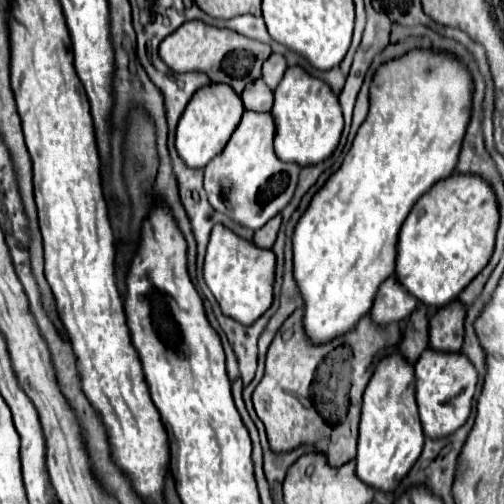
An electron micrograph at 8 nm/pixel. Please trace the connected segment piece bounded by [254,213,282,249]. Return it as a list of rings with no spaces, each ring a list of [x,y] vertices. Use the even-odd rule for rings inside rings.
[[[278,213],[274,219],[270,219],[270,223],[266,223],[266,227],[262,227],[262,231],[254,233],[254,245],[262,249],[272,249],[280,225],[282,225],[282,215]]]

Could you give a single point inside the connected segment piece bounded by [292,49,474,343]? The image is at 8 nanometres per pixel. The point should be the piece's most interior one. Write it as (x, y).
(345, 244)

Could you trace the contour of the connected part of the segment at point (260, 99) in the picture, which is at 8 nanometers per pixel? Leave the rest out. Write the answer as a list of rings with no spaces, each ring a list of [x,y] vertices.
[[[256,79],[256,81],[248,83],[246,89],[242,91],[242,101],[244,101],[246,109],[266,113],[272,109],[274,93],[266,87],[266,83],[262,83],[262,79]]]

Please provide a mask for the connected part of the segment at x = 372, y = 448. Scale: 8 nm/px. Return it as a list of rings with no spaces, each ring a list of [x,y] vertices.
[[[396,351],[378,361],[378,367],[374,369],[374,375],[364,391],[356,473],[364,483],[390,491],[416,463],[422,447],[422,423],[418,405],[414,403],[414,365],[406,361],[400,351]]]

